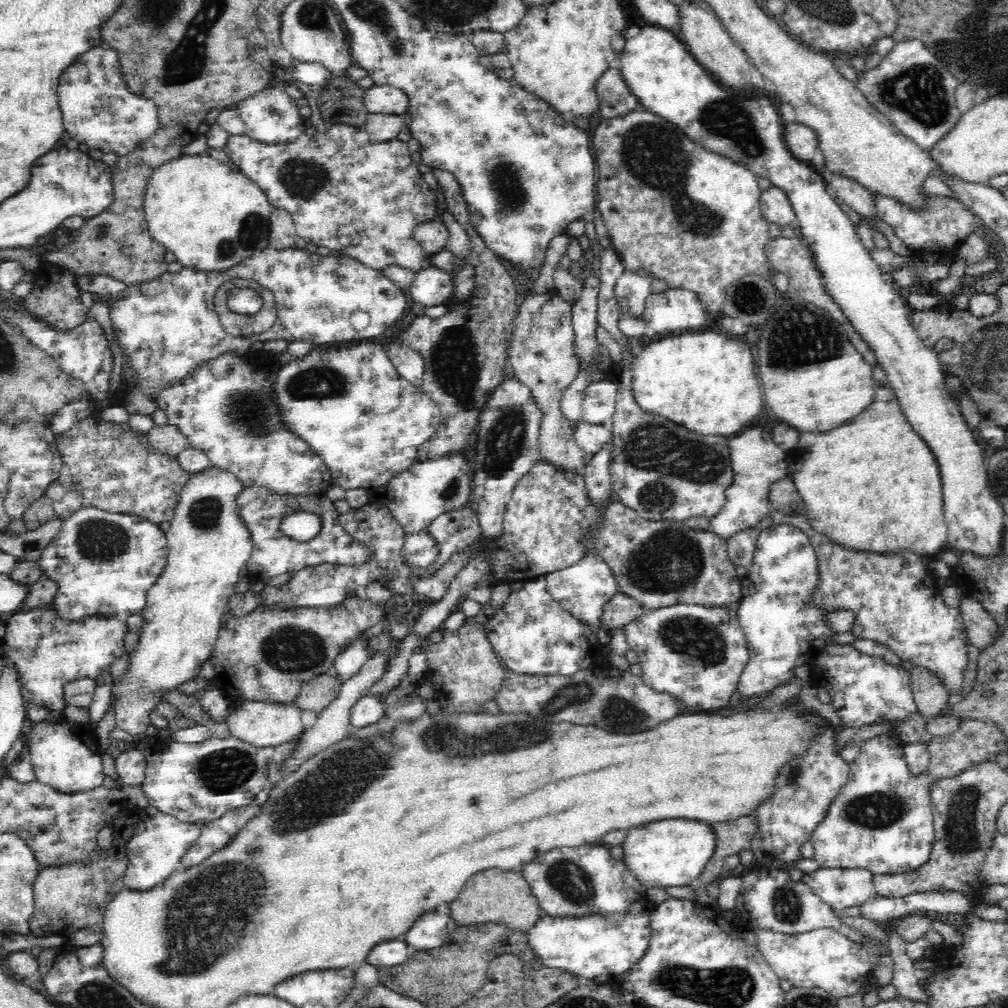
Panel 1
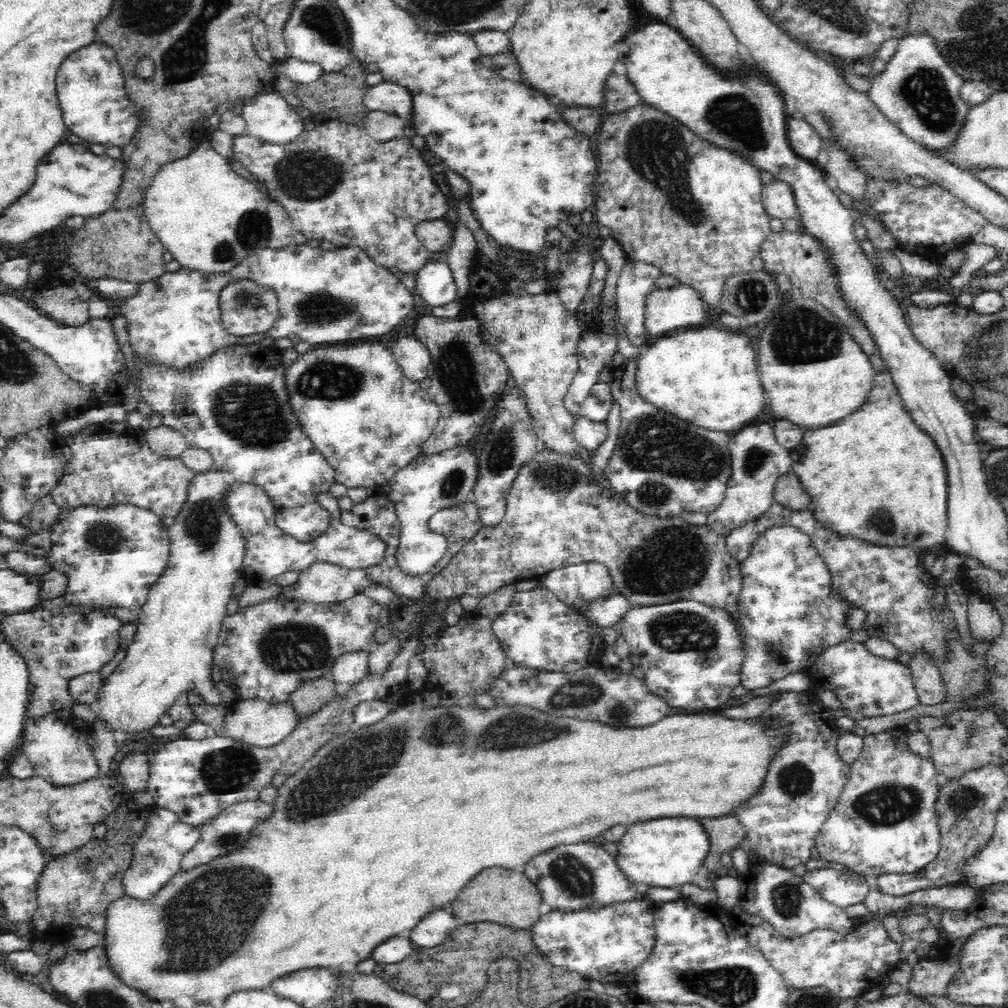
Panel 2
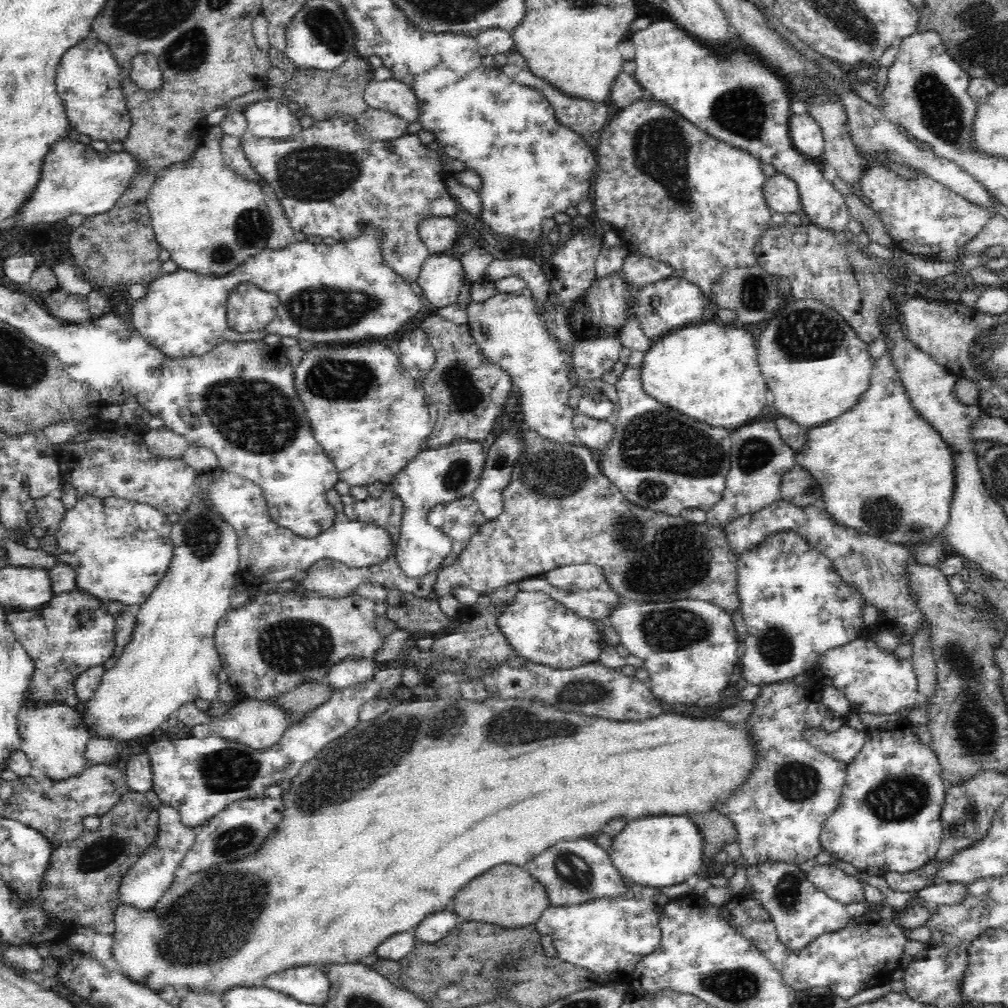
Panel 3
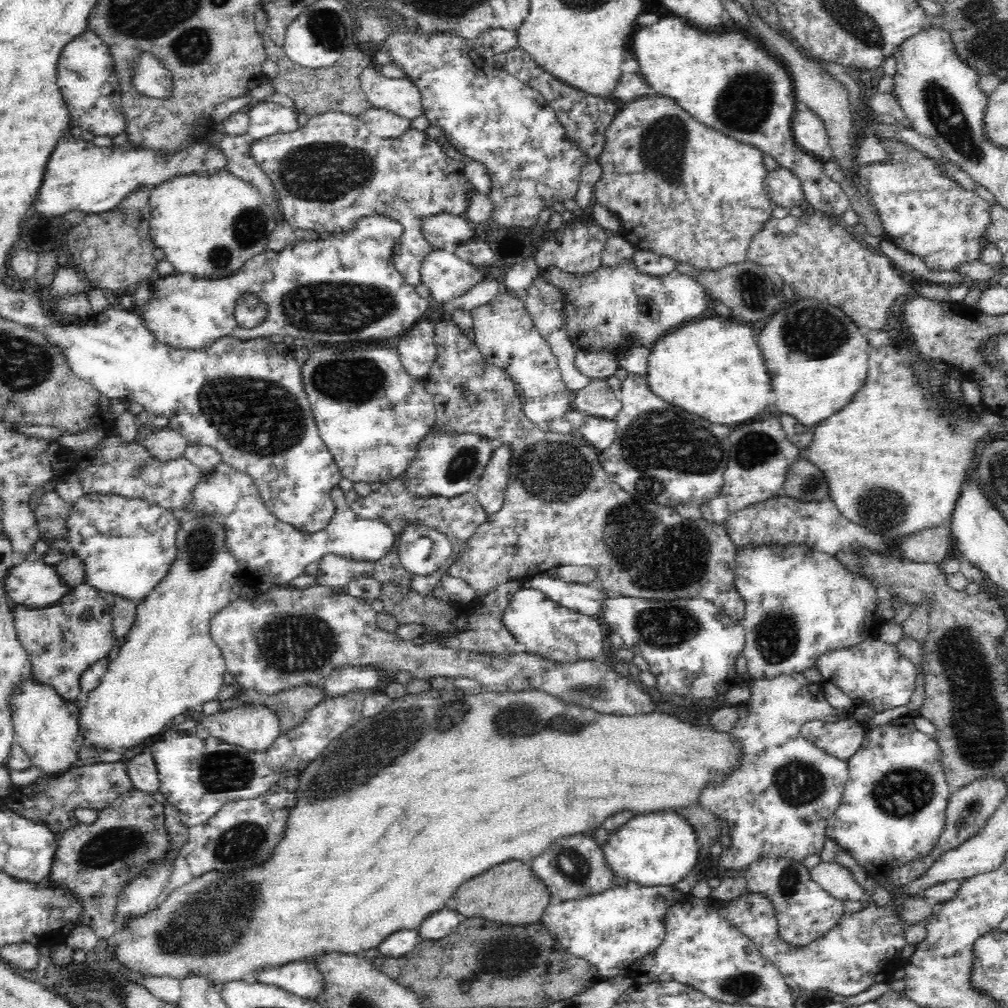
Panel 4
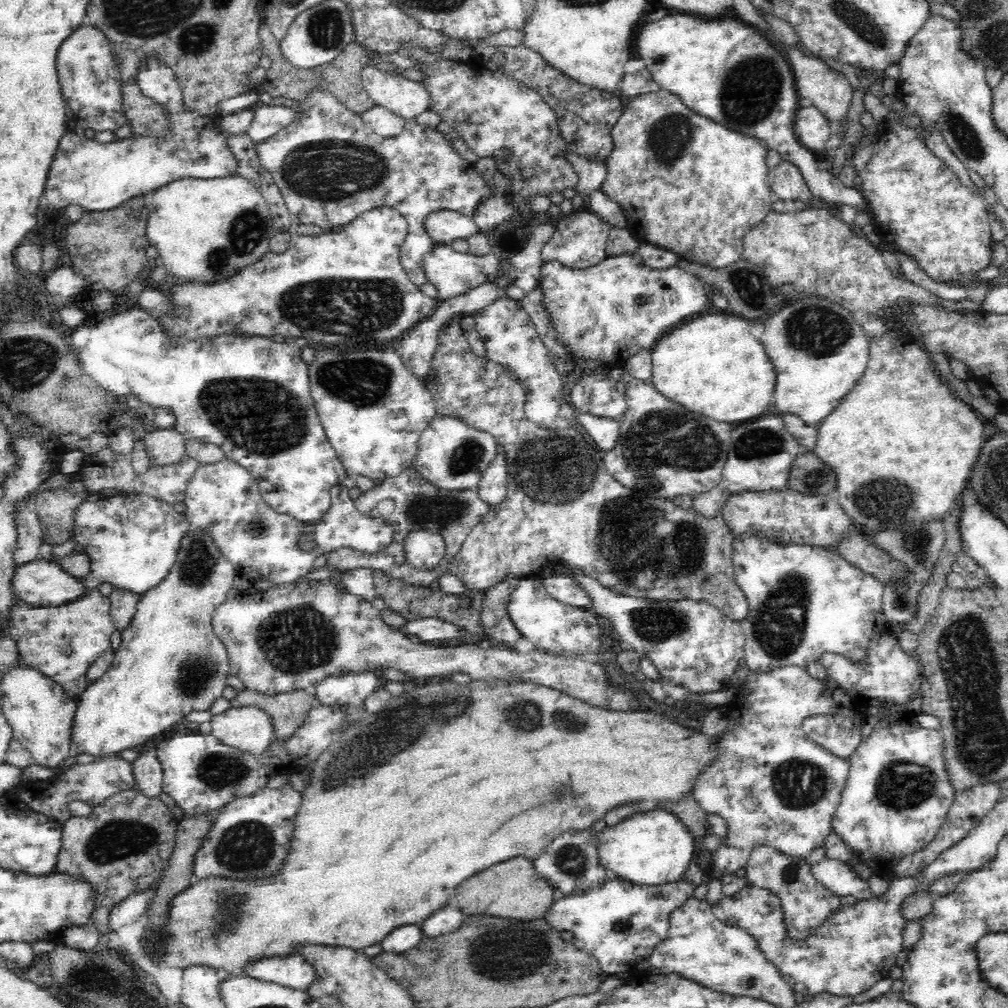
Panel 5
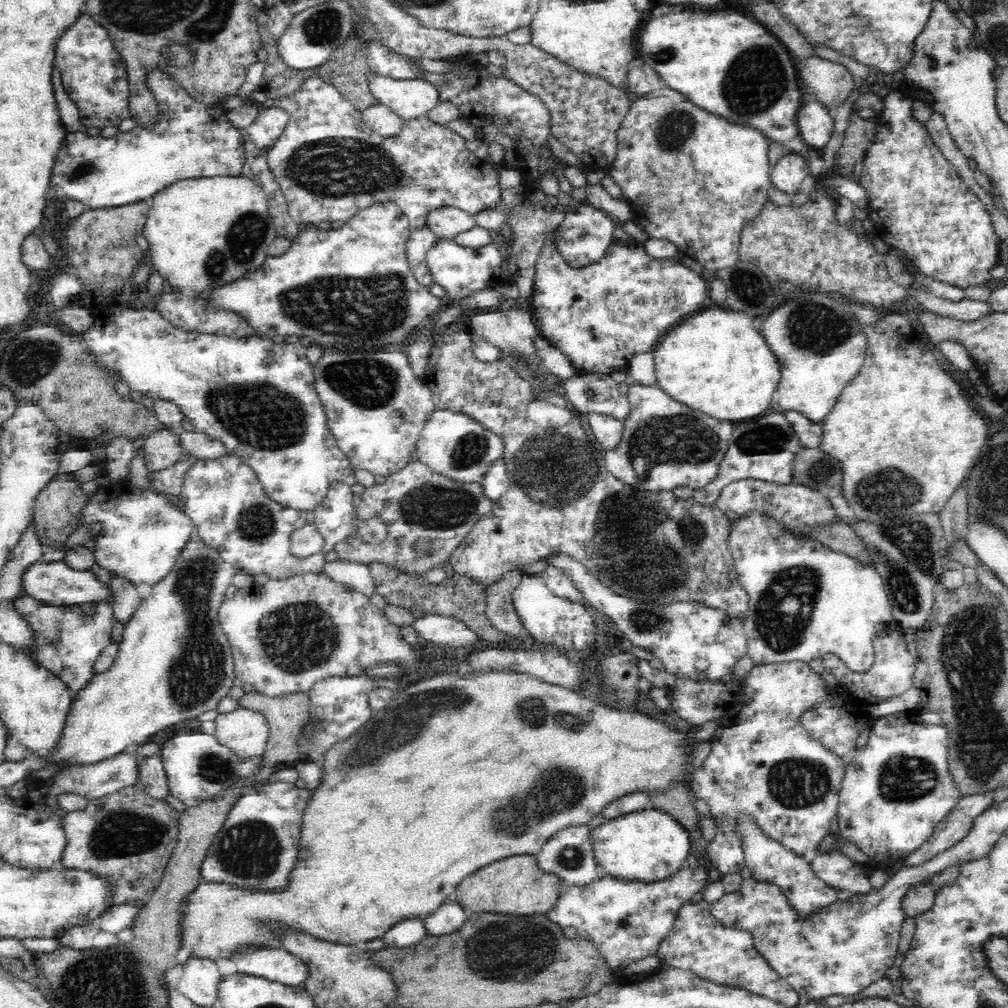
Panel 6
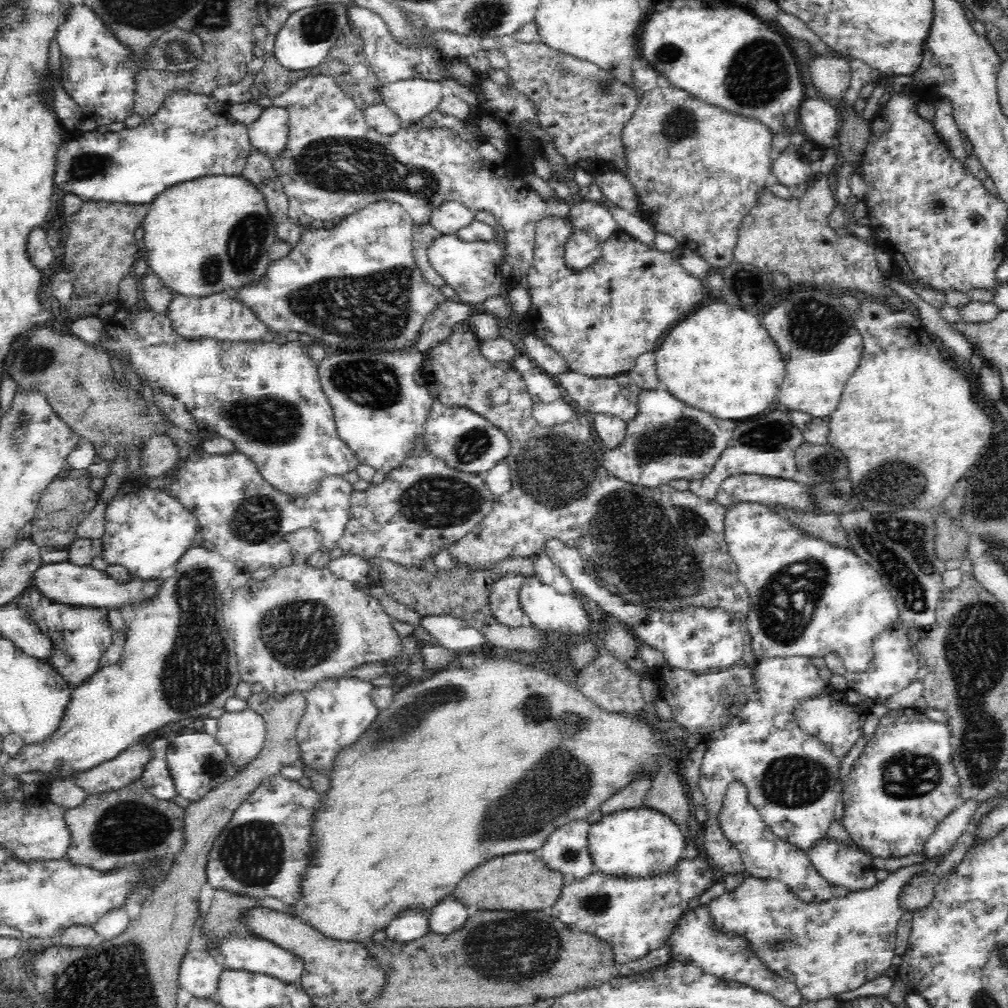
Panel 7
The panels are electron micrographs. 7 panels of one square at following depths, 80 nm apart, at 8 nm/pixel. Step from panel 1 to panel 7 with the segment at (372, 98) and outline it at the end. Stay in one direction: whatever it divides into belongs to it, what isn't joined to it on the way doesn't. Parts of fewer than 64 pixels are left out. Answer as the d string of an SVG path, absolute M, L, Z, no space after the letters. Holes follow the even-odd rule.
M411 79L384 85L381 88L382 100L406 127L423 116L436 111L442 102L442 84L437 81Z

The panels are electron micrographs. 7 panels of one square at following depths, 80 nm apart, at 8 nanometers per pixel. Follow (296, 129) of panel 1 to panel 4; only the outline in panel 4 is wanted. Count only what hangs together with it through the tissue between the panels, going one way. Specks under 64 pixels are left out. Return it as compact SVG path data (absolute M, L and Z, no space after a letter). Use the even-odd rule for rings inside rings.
M264 100L256 105L251 104L247 110L250 117L247 131L254 141L299 127L294 107L289 108Z

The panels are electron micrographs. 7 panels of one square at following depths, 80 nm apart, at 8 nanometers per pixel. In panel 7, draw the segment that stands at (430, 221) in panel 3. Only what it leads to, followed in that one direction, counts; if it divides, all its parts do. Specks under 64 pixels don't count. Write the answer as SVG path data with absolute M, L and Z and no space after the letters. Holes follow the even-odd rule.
M458 200L443 202L431 212L431 226L442 235L456 235L460 228L470 225L474 220L475 211Z

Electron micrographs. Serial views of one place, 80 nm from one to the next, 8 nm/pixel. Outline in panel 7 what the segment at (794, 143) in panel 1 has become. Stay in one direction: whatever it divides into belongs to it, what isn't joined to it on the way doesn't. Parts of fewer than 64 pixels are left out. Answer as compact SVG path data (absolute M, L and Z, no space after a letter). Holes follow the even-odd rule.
M806 97L799 110L799 127L806 138L818 145L836 145L839 131L839 109L836 103L824 97Z

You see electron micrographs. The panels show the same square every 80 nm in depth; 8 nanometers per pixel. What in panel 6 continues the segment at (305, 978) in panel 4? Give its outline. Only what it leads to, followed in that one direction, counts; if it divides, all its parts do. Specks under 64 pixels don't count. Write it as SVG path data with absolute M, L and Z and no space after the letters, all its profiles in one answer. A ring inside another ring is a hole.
M240 945L229 956L236 972L260 976L271 981L298 986L308 977L308 966L282 947L272 945Z

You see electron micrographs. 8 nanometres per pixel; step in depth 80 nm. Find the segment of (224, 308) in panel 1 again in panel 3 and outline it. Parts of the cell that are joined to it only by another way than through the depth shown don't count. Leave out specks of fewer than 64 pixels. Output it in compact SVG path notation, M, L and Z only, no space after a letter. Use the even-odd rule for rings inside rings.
M242 284L228 298L228 324L238 332L263 329L275 315L277 304L274 294Z

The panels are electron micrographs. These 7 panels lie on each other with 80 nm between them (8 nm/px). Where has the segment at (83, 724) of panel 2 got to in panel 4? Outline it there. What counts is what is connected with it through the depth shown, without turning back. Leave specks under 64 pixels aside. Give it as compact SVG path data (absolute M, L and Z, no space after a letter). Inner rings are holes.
M32 674L14 684L9 697L15 740L26 751L31 764L51 776L75 766L78 751L84 743L77 719L80 703L66 701L52 685L37 681Z

